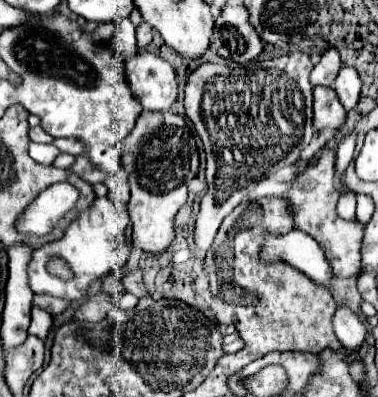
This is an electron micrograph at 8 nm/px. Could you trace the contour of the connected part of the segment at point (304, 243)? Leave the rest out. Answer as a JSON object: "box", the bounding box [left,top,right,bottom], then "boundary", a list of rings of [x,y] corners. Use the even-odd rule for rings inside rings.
{"box":[261,230,333,288],"boundary":[[[291,230],[283,235],[267,234],[261,250],[261,260],[267,264],[283,260],[305,272],[315,284],[323,288],[329,286],[333,278],[323,248],[317,244],[317,240],[299,230]]]}

